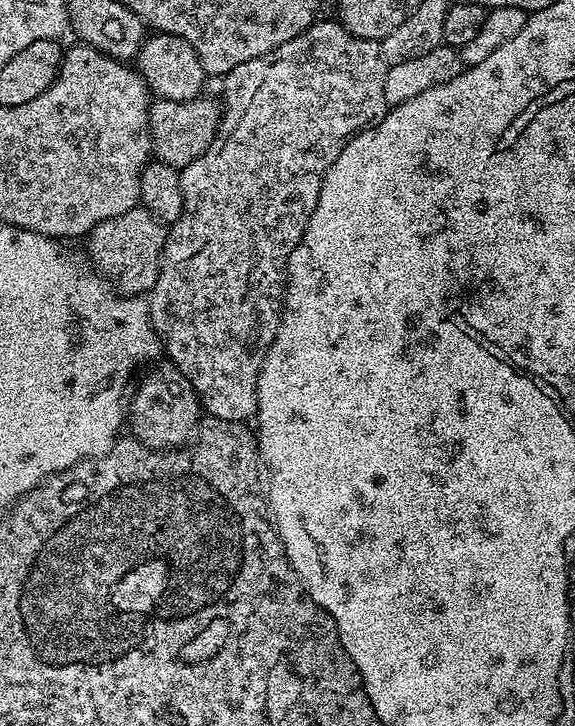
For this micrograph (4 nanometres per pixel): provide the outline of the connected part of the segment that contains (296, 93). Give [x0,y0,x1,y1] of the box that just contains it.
[150,19,390,422]

